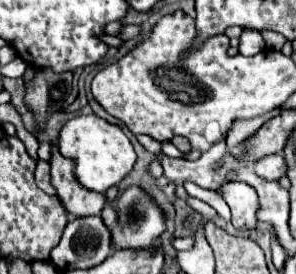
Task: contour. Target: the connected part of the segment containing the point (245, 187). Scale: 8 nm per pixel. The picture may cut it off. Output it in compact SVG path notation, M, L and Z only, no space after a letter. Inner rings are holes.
M231 182L219 188L223 200L231 208L231 222L237 230L251 230L257 224L255 208L259 208L259 202L255 198L255 190L249 184L243 182Z

